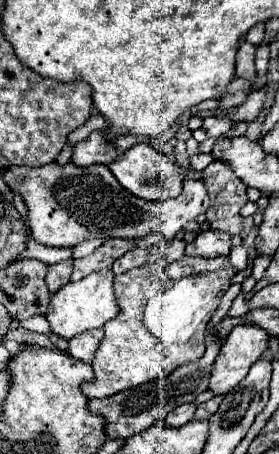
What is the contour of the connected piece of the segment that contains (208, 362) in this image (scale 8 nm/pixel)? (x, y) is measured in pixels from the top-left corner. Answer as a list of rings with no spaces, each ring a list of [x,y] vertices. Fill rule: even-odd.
[[[208,334],[208,342],[206,342],[206,352],[200,360],[196,362],[188,362],[188,364],[182,364],[180,368],[176,368],[170,376],[162,378],[162,380],[152,380],[148,384],[140,384],[132,390],[124,390],[116,396],[110,396],[110,398],[100,398],[100,400],[90,400],[88,406],[92,408],[92,412],[96,414],[102,414],[106,418],[106,434],[108,438],[130,438],[146,428],[150,428],[152,424],[164,420],[164,416],[180,406],[180,404],[186,404],[186,402],[194,402],[198,398],[198,394],[206,392],[208,390],[208,384],[210,384],[210,372],[212,372],[212,364],[218,356],[218,350],[220,350],[220,344],[222,340],[216,336],[216,334]]]

